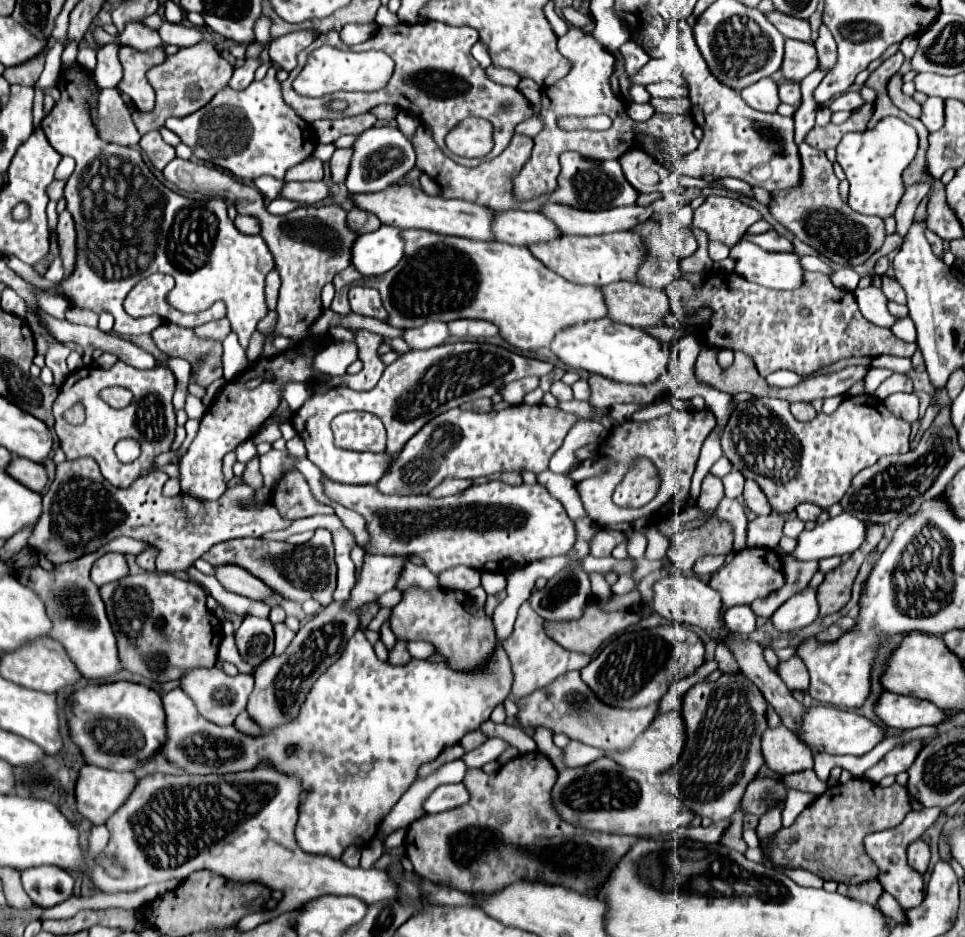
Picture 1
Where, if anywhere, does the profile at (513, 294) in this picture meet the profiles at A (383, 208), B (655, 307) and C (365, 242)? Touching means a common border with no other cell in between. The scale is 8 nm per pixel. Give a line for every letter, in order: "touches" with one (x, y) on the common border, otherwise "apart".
A: touches (450, 235)
B: touches (605, 301)
C: touches (386, 271)

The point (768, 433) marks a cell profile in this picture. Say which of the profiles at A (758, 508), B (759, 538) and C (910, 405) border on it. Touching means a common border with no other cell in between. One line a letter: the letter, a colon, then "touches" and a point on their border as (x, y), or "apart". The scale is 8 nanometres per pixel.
A: touches (761, 491)
B: touches (778, 513)
C: touches (894, 415)

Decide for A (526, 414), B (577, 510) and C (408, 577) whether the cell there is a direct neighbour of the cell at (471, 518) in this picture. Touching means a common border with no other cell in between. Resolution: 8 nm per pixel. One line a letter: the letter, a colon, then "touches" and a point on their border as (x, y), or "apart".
A: touches (397, 494)
B: touches (556, 499)
C: touches (430, 569)

